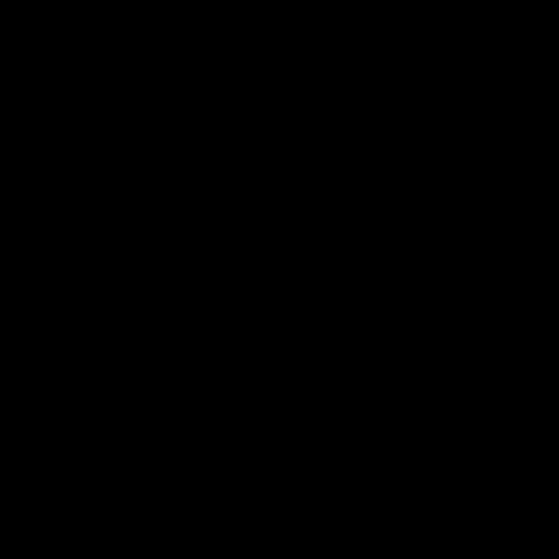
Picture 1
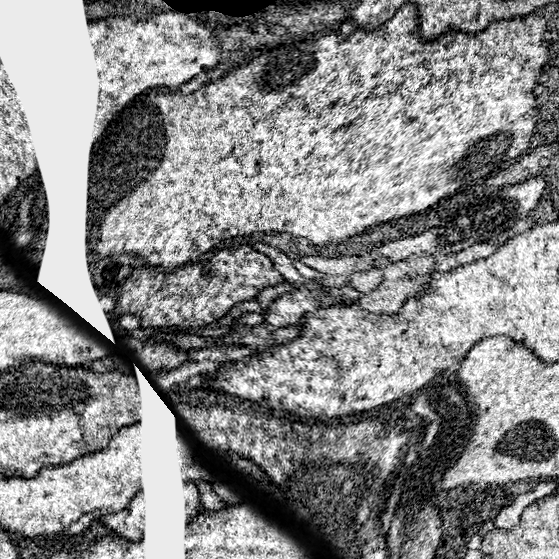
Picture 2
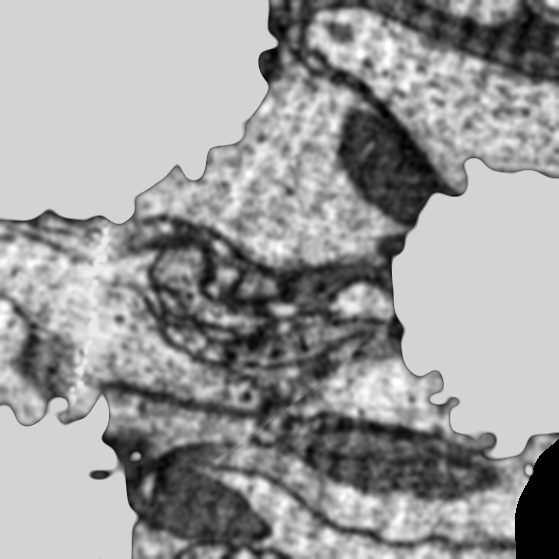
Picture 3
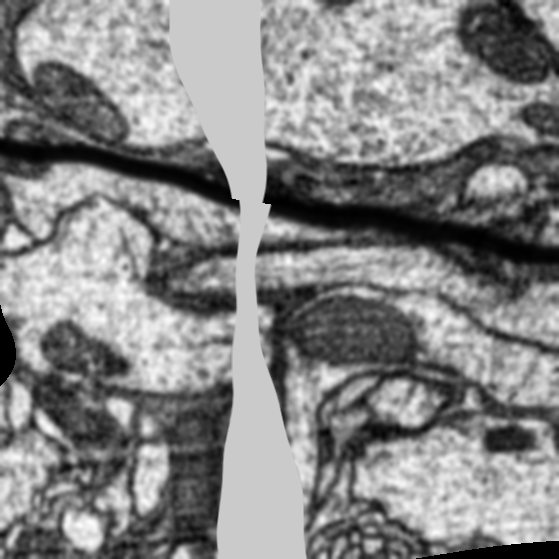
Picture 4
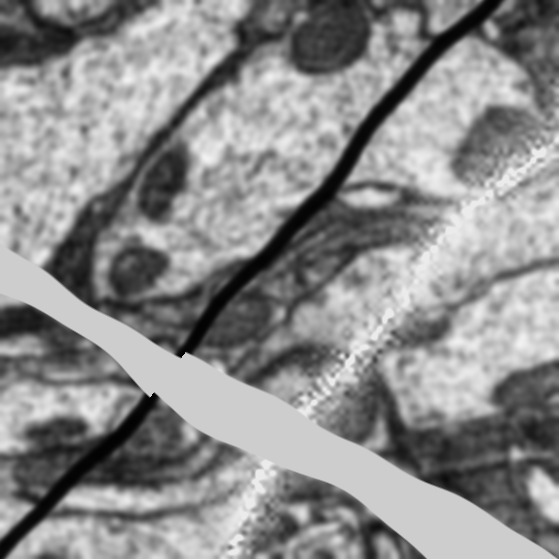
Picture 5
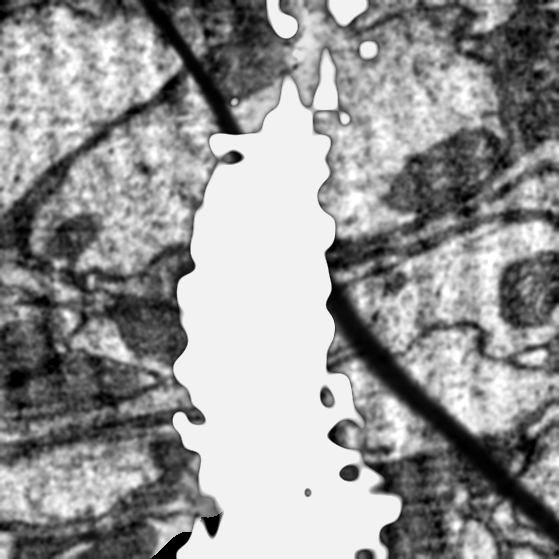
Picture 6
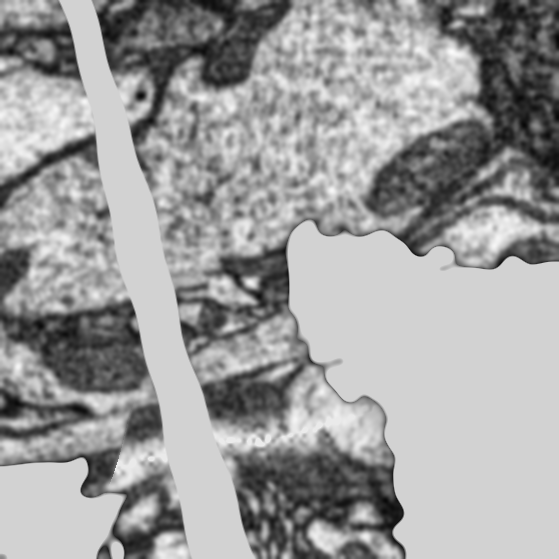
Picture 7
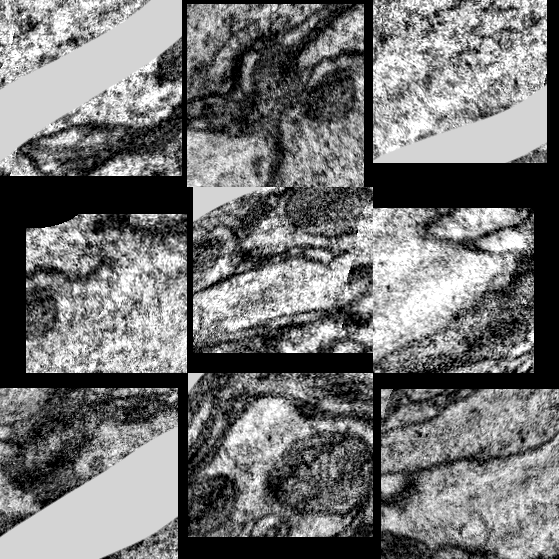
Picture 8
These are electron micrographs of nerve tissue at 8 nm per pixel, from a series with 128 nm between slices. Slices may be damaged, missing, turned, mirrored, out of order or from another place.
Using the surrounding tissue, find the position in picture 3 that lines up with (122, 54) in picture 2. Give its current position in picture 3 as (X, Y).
(385, 49)

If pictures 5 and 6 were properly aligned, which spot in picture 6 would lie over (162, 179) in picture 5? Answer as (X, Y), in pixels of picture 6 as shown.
(131, 141)

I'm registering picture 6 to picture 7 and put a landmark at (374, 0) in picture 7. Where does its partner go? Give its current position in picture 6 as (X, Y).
(364, 31)

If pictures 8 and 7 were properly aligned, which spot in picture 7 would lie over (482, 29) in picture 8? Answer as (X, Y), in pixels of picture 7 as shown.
(188, 223)

